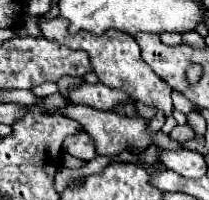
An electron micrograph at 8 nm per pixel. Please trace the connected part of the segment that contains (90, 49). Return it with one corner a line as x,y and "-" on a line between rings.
57,17
57,19
39,19
39,29
41,29
43,37
49,39
49,41
59,41
61,45
87,51
89,57
91,57
93,71
97,73
101,83
109,85
111,89
121,89
131,99
143,101
149,107
161,109
165,115
169,115
173,111
171,87
167,83
163,83
163,79
157,77
153,73
153,69
141,59
139,45
137,45
137,41
131,35
119,33
119,31
111,31
111,33
103,33
103,35
93,35
93,33
87,33
87,31
79,31
79,33
71,35
67,31
67,19
63,19
63,17

